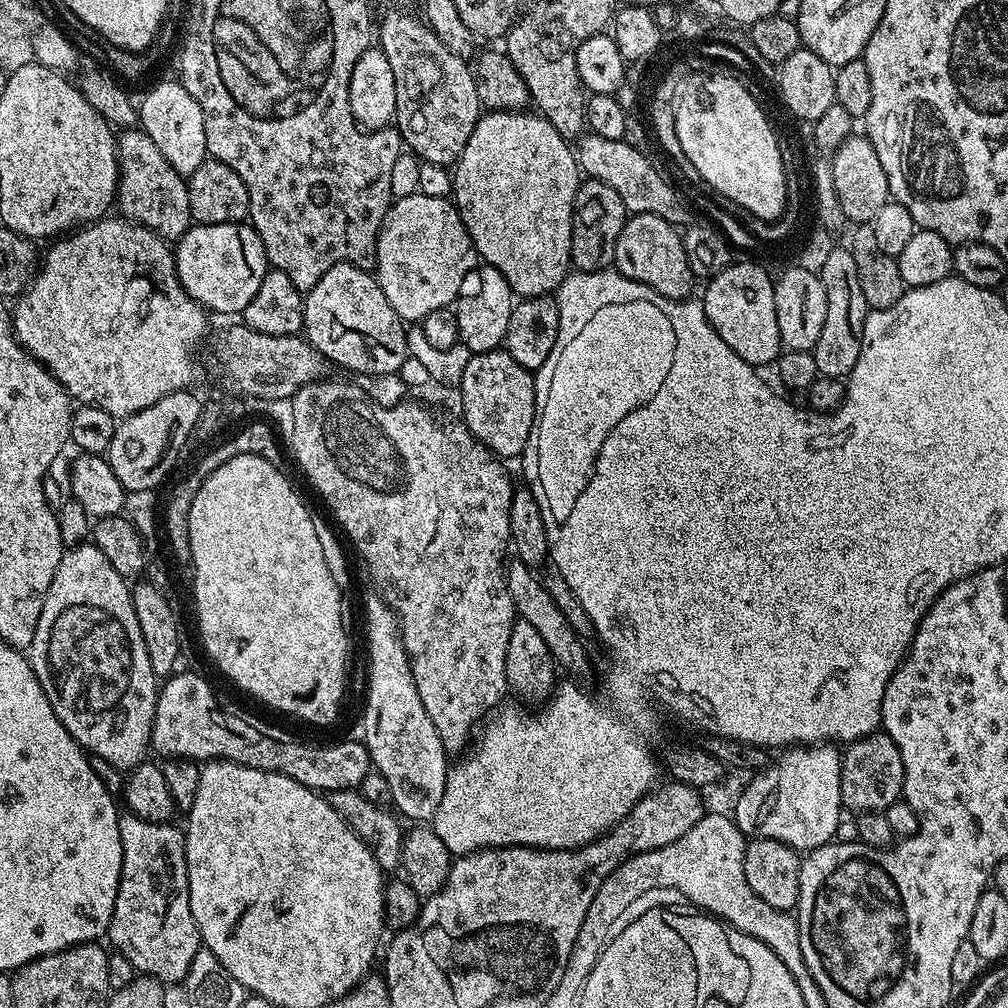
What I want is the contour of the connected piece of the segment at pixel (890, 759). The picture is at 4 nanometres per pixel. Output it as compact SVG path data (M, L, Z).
M874 731L861 740L851 741L843 749L840 761L840 803L845 809L853 808L856 814L883 812L895 800L901 799L903 790L902 754L887 732Z

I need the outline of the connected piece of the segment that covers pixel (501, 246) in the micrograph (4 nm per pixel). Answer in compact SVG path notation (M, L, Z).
M488 112L474 126L459 160L454 164L454 203L476 247L477 257L498 270L517 297L555 293L572 268L572 211L582 169L573 145L540 114Z

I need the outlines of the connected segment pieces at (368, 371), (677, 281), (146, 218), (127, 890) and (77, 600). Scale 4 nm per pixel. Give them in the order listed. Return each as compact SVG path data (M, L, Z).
M335 264L313 288L304 296L303 335L309 344L314 345L325 361L337 364L340 368L349 368L360 376L399 373L404 359L409 356L405 321L390 306L382 290L379 279L371 271L353 264Z
M632 214L624 221L624 229L616 243L615 271L626 278L650 286L671 300L686 300L693 295L692 267L686 262L683 235L677 225L654 214Z
M133 126L121 131L118 136L118 208L133 224L155 230L165 241L176 242L193 223L192 210L188 205L188 186L185 177L174 170L174 166L162 158L162 150L154 146L152 139L139 127Z
M131 814L121 815L124 861L112 927L106 933L137 973L153 976L168 986L179 985L185 979L195 960L194 953L202 947L186 887L185 833L175 832L172 827L171 823L151 824Z
M85 542L69 547L65 551L64 557L60 560L58 570L54 574L54 582L50 586L48 597L44 600L42 614L40 615L40 627L37 628L34 634L30 652L33 657L35 657L34 655L45 656L48 659L48 668L52 671L52 688L50 684L52 709L54 714L58 714L62 726L68 728L68 733L75 738L77 744L84 749L85 753L91 754L97 761L99 761L98 759L104 760L100 762L105 765L121 770L131 770L149 759L148 752L150 753L150 745L152 743L152 723L156 717L158 677L156 671L150 666L150 654L144 641L142 626L138 622L138 614L134 610L129 581L120 576L118 570L114 570L114 566L110 566L109 560L106 559L106 554L102 554L102 550L98 550L95 544Z

